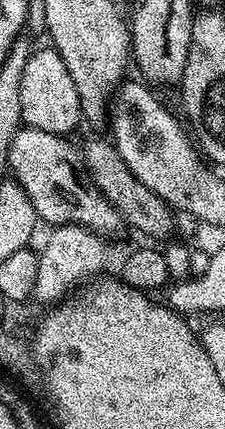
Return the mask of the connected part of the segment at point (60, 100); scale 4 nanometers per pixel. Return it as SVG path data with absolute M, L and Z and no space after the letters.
M54 48L48 50L33 49L30 61L22 72L22 123L30 128L38 128L42 132L71 135L71 130L82 122L80 113L80 97L78 88L74 88L74 79L66 69L62 56Z

